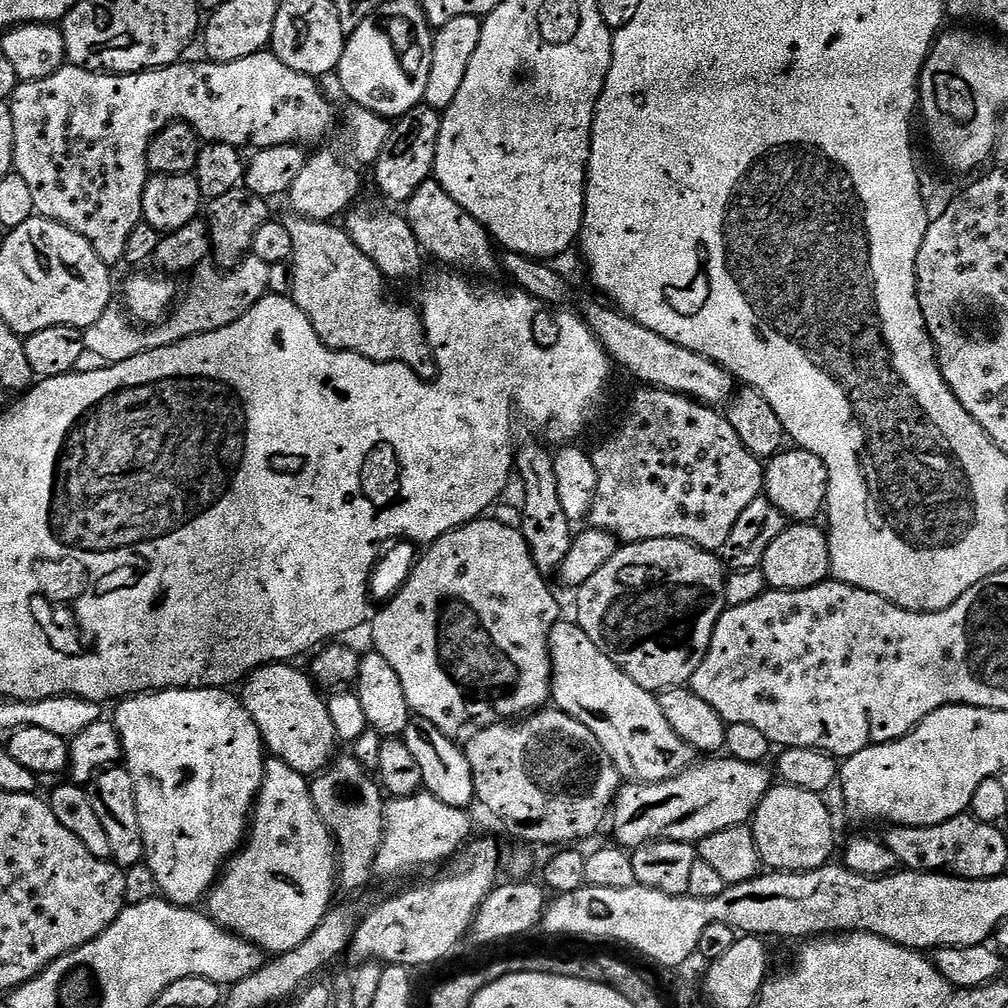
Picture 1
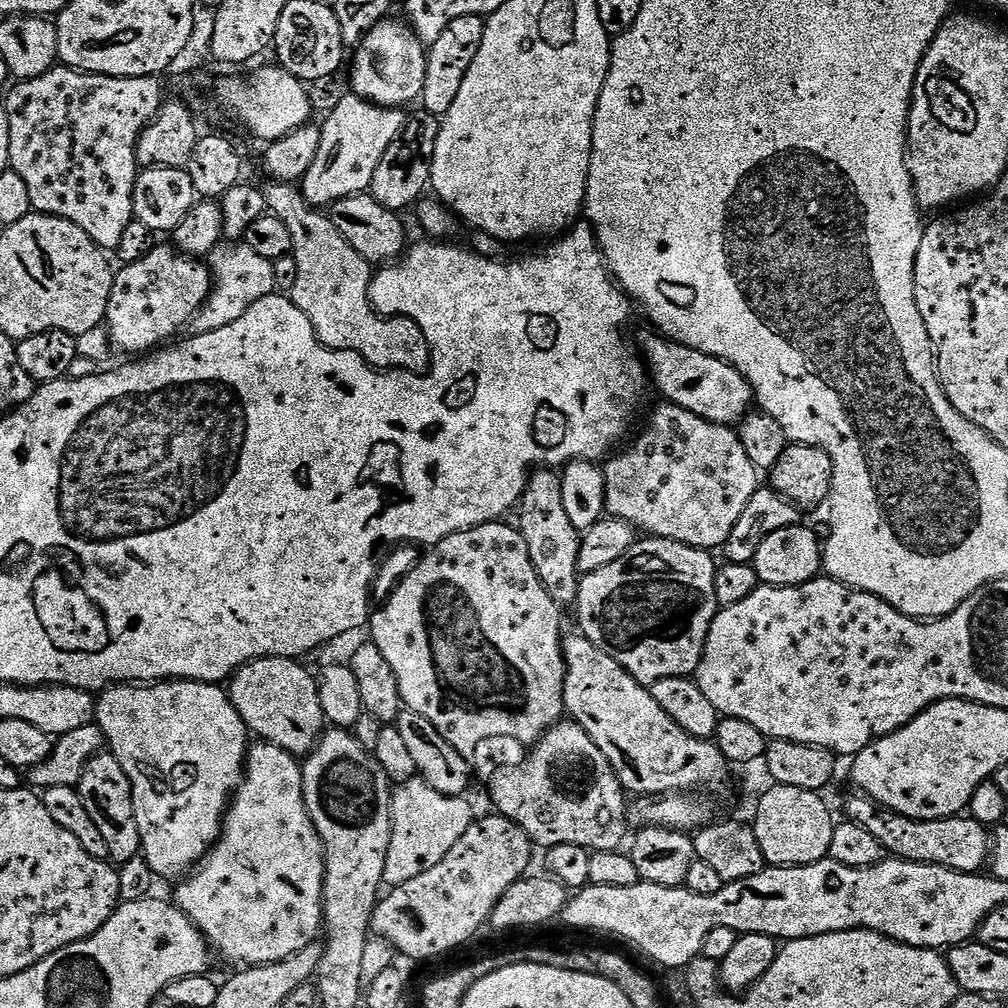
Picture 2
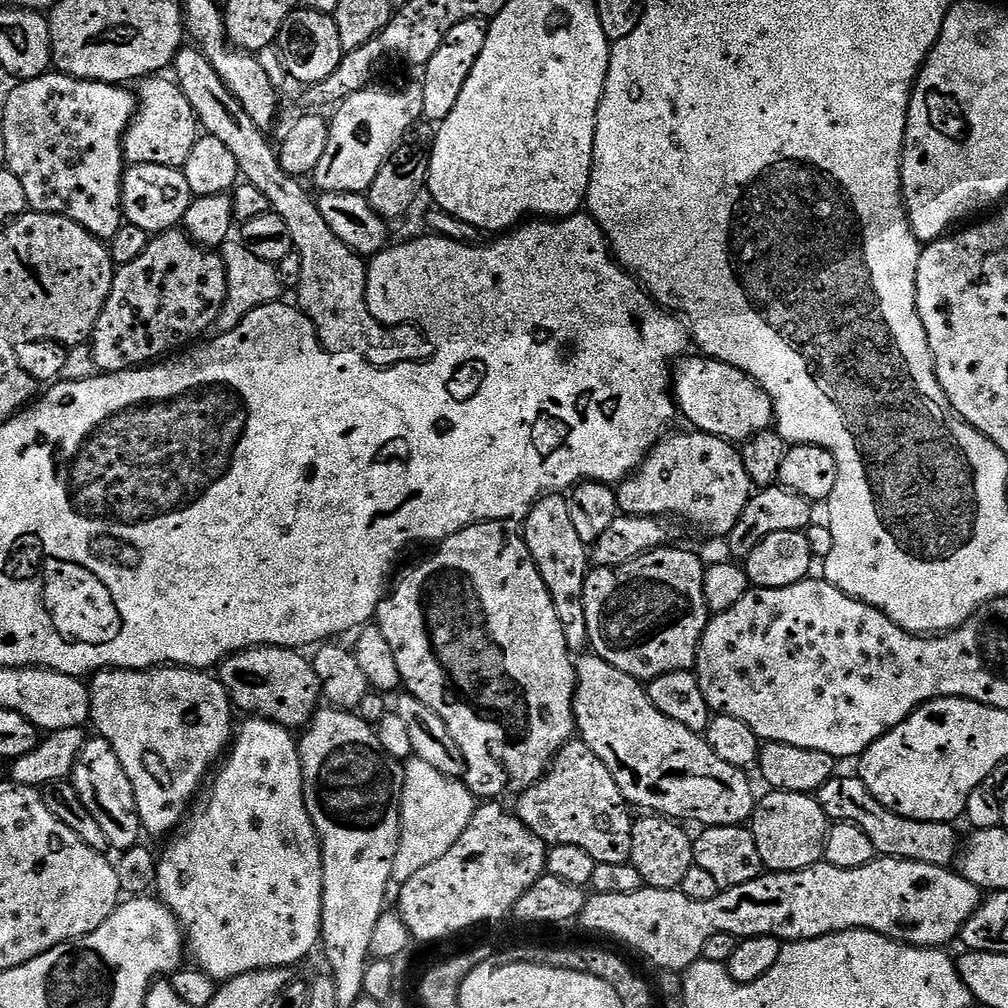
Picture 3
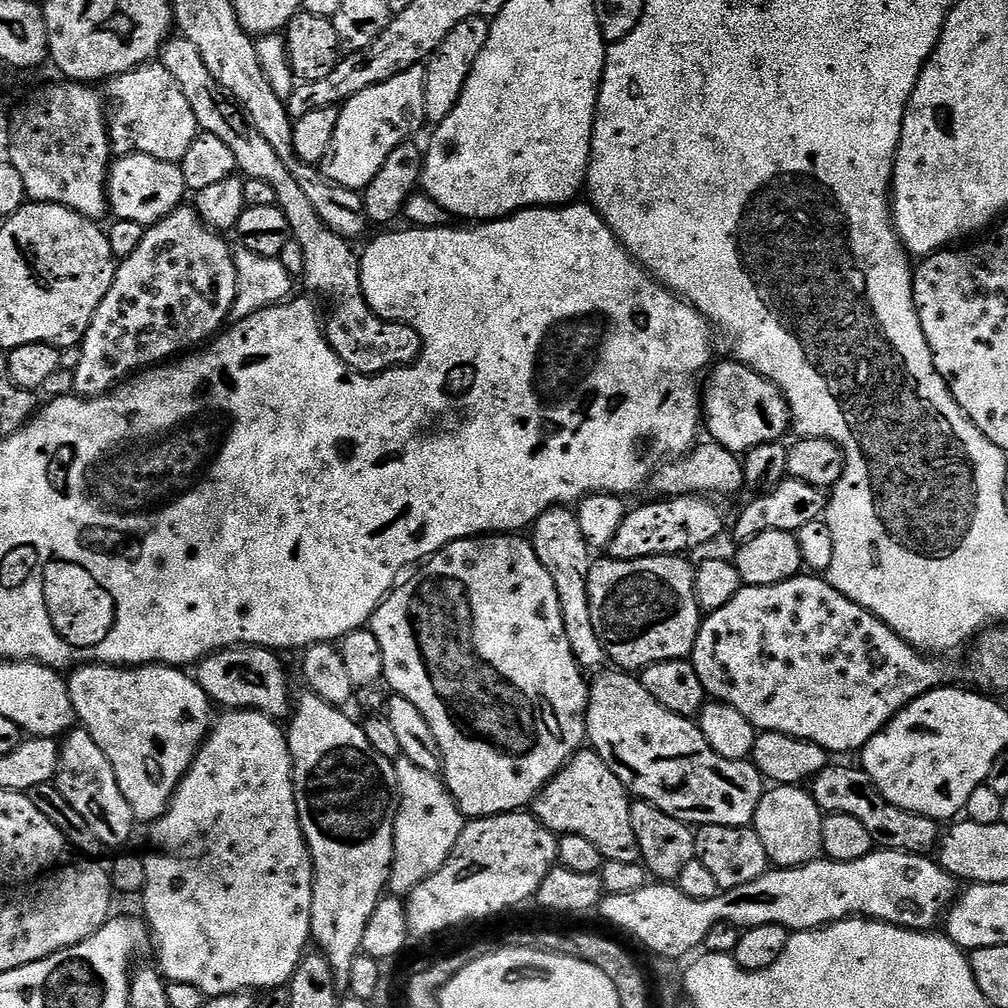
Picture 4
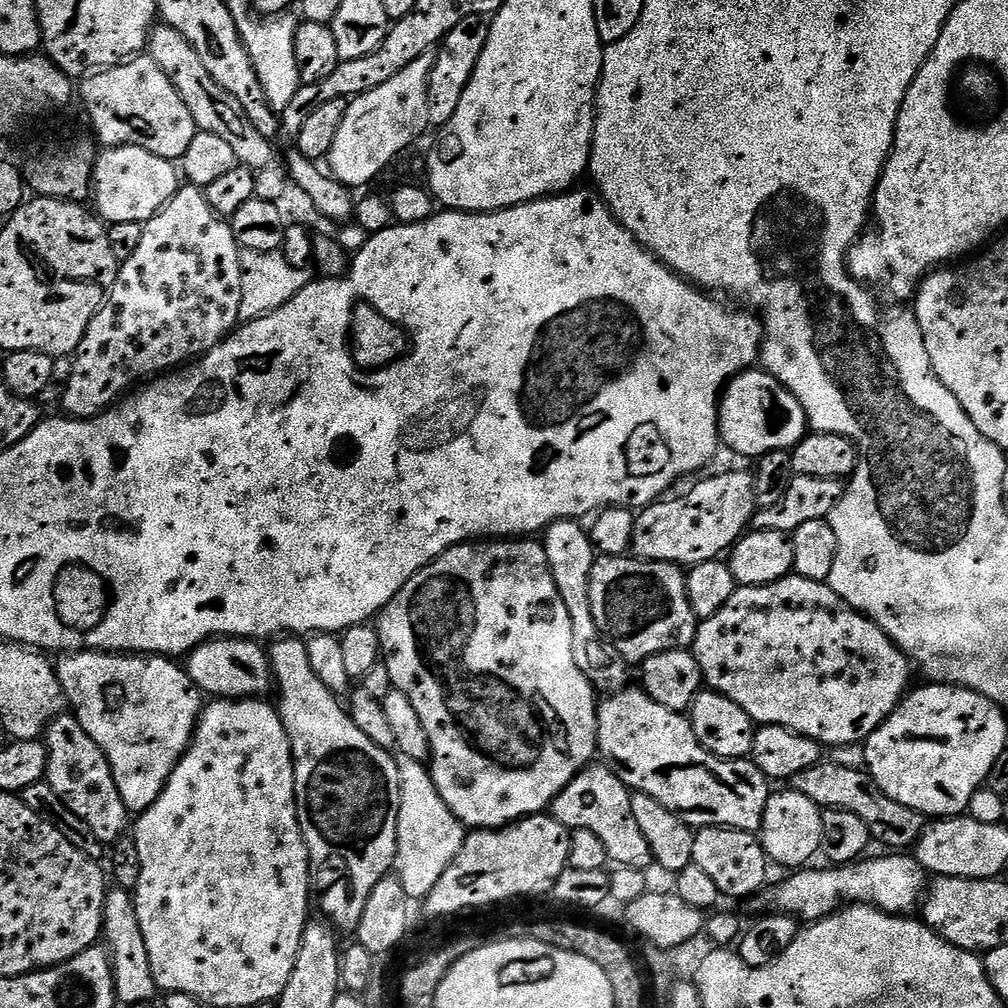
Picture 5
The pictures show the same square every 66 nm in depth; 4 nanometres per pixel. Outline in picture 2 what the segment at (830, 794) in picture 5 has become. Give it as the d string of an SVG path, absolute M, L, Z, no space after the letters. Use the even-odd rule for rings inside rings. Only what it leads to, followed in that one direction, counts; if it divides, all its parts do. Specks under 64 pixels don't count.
M855 794L844 804L844 812L849 821L853 824L861 824L866 830L870 830L870 834L874 834L874 838L878 838L878 842L882 842L885 853L889 857L897 860L909 860L910 862L918 862L919 864L933 864L934 866L942 866L949 868L955 872L974 872L979 873L980 868L989 863L990 860L990 832L985 825L980 824L977 820L969 818L967 815L961 814L951 816L945 820L911 820L905 816L899 816L896 812L891 812L888 808L884 808L876 801L870 799L863 794Z

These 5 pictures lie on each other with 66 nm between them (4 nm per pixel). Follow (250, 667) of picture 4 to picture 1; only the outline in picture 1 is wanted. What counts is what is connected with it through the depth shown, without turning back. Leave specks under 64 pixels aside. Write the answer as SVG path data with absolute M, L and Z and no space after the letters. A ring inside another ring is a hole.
M292 662L267 664L248 673L243 681L242 699L254 726L258 726L264 747L275 759L286 762L290 770L315 778L337 755L338 741L328 701L307 671Z

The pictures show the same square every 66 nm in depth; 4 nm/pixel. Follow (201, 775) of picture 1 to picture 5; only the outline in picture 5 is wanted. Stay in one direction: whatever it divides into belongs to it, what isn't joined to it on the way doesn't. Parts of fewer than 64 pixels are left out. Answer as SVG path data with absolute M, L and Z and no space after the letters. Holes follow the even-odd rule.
M85 650L83 652L61 655L59 660L55 665L56 676L60 679L60 685L64 687L67 703L71 705L71 707L72 704L76 707L76 709L74 709L76 721L80 723L82 730L86 730L86 734L90 734L90 738L94 738L94 742L103 750L104 757L108 759L108 765L112 767L114 782L118 786L118 794L122 794L122 802L128 807L129 813L139 814L144 812L155 802L158 798L158 794L162 794L162 790L166 786L170 774L176 769L177 762L184 756L184 752L188 748L188 743L192 740L192 735L196 733L196 723L200 721L200 713L202 711L202 693L200 689L197 688L196 683L188 677L187 671L185 671L181 665L179 668L179 666L176 665L179 663L177 663L175 659L167 656Z

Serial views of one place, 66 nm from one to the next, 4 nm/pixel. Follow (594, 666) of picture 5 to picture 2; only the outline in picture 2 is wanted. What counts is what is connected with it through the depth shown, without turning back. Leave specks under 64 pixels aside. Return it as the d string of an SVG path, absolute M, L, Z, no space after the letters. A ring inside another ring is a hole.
M537 468L528 478L528 484L524 487L524 496L520 499L518 513L520 521L518 527L522 538L526 542L526 550L530 550L530 562L534 562L534 570L550 598L555 604L561 606L575 605L580 589L581 571L578 566L578 554L580 550L580 538L582 533L570 522L566 514L564 503L562 503L562 482L560 472L551 468Z

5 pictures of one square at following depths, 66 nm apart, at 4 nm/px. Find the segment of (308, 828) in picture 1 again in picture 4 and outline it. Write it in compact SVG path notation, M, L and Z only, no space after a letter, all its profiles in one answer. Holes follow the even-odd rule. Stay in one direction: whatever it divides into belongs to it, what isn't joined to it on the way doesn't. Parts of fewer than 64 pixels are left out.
M228 710L223 713L225 716L215 721L211 732L208 734L207 740L201 746L200 751L197 752L194 762L189 766L187 774L180 780L180 785L176 788L175 795L172 796L171 803L164 811L163 816L151 825L152 828L152 853L143 857L146 868L146 882L142 893L142 900L144 900L143 919L146 921L149 929L151 939L154 941L154 952L160 955L160 964L158 963L159 971L162 973L165 981L177 984L178 982L186 982L190 986L194 986L198 990L202 990L205 997L211 998L213 996L229 996L235 992L242 992L245 990L253 990L252 988L264 988L260 990L271 990L273 988L283 988L292 979L292 975L296 973L296 968L300 961L306 955L304 947L310 944L312 940L312 855L308 849L308 844L304 841L304 831L300 825L298 818L298 806L296 805L296 787L292 781L292 755L288 749L288 738L283 727L279 728L277 721L273 717L268 716L265 712L253 712L251 710Z

